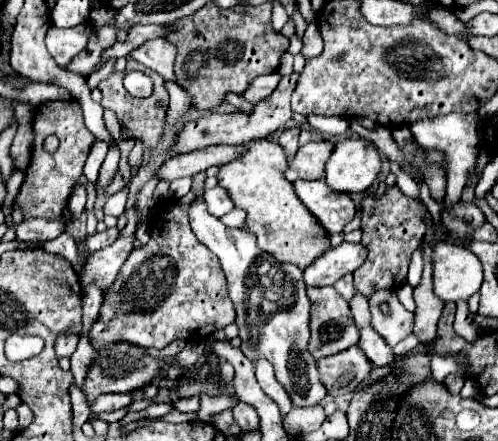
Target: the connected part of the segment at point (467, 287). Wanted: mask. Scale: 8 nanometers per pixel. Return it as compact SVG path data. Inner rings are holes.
M426 230L425 239L433 248L434 292L444 302L468 300L480 290L482 264L468 250L468 246L450 246L448 242L435 243L434 233Z

